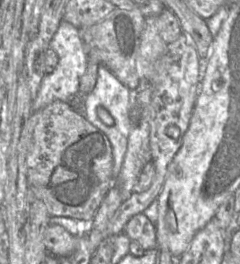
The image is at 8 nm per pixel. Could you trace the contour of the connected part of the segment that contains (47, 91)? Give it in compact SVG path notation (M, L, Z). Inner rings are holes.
M62 21L49 43L49 48L59 57L54 71L45 75L38 93L32 101L32 113L37 112L54 101L71 102L79 92L79 83L88 65L87 48L81 36L81 30L67 21Z

